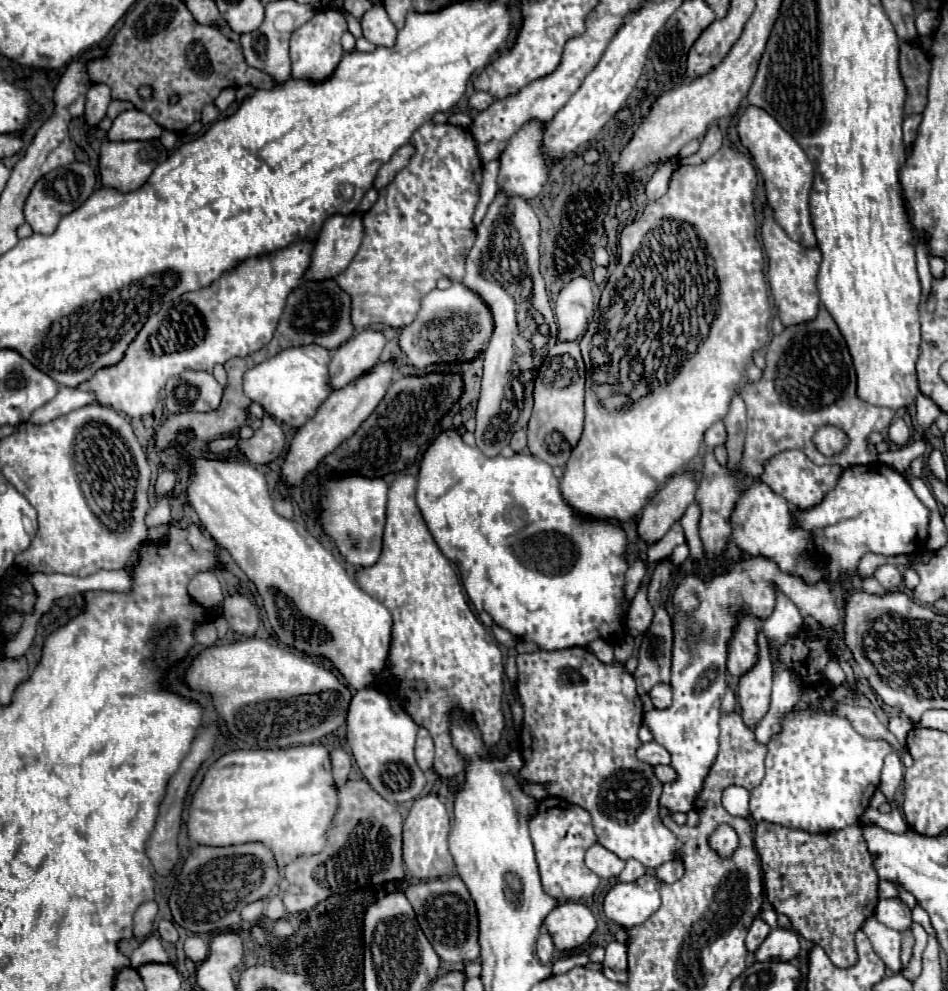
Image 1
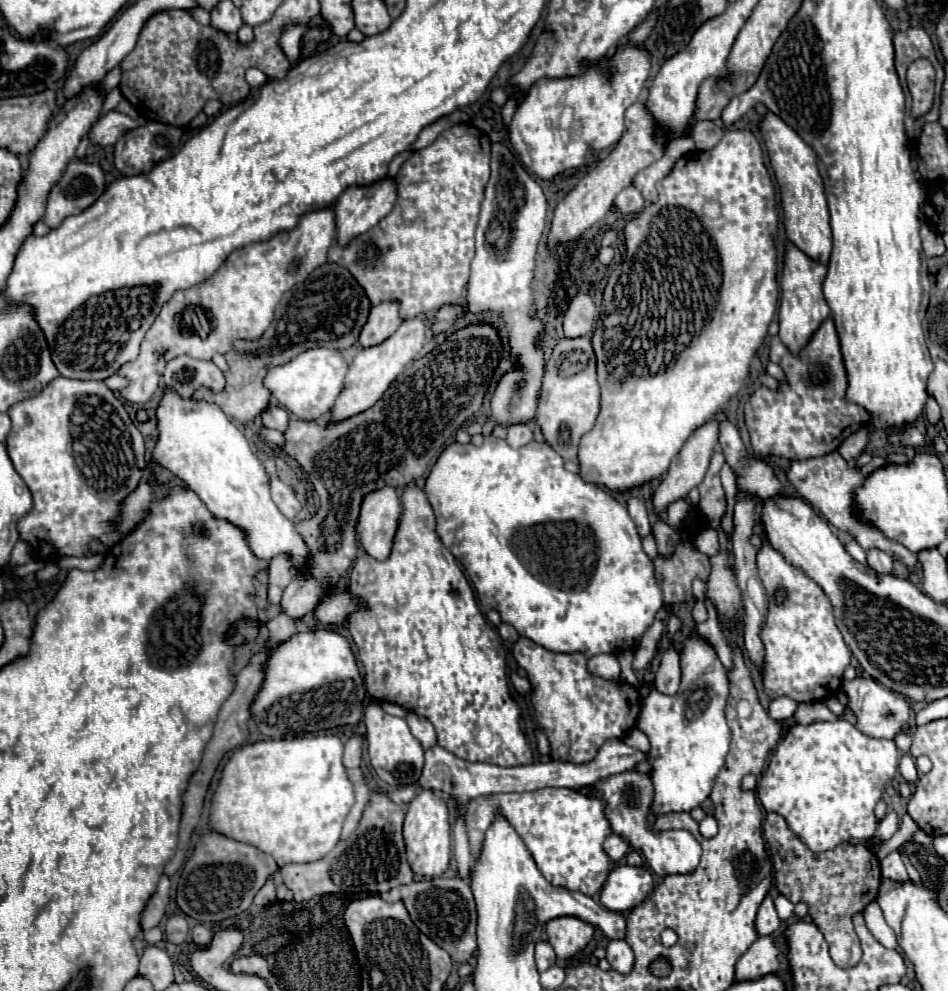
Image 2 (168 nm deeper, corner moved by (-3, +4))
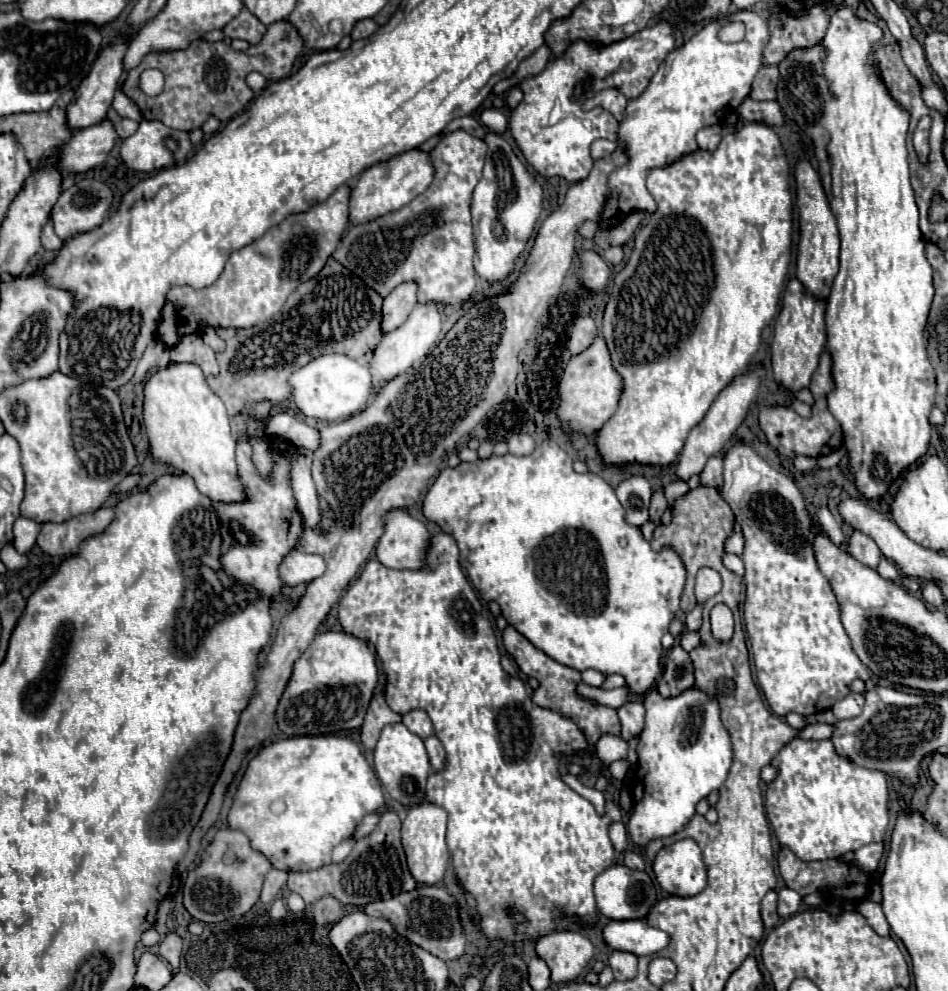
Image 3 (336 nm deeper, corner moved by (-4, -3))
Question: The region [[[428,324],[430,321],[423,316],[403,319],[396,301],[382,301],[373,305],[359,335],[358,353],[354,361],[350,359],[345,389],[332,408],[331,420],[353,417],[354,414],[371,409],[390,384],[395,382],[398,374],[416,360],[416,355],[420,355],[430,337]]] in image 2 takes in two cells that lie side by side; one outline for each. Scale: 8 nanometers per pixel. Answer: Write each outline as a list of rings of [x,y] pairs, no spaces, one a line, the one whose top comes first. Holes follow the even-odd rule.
[[[382,301],[378,305],[373,305],[360,332],[358,347],[378,345],[386,341],[402,324],[402,320],[398,302]]]
[[[423,316],[403,319],[402,324],[386,341],[382,341],[378,345],[358,347],[354,361],[350,359],[347,383],[332,408],[331,420],[353,417],[354,414],[371,409],[383,397],[390,384],[395,382],[398,374],[402,373],[402,370],[413,360],[416,360],[416,355],[420,355],[420,351],[424,349],[426,341],[430,337],[431,329],[428,329],[428,324],[430,321]]]

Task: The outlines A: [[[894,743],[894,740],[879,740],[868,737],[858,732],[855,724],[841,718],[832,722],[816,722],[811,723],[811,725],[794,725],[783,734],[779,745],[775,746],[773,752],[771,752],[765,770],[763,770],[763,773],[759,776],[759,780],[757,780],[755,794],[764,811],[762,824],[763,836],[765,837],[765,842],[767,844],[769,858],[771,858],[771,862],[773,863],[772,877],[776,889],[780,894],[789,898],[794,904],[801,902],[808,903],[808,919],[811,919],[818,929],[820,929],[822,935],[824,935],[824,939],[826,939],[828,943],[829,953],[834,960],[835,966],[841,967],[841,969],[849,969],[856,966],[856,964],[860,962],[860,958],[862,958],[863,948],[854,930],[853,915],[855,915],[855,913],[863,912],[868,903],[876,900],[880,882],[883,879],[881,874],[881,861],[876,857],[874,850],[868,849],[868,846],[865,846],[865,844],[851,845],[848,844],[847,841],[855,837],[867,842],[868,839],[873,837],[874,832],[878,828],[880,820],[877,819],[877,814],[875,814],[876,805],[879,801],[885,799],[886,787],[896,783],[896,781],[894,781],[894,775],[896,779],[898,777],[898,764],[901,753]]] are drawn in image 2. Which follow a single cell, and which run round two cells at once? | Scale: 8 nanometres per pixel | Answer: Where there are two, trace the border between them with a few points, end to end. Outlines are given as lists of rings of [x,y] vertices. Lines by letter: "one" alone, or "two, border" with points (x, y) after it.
A: two, border (764, 813), (772, 811), (779, 814), (790, 830), (813, 851), (827, 850), (846, 842)

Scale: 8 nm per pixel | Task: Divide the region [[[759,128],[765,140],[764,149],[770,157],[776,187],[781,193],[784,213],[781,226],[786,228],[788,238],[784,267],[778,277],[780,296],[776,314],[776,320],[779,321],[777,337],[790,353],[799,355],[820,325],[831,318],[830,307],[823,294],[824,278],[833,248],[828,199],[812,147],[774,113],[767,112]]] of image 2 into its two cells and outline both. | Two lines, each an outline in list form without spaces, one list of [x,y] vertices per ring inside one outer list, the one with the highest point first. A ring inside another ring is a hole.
[[[767,112],[759,123],[764,141],[764,149],[769,154],[772,175],[781,193],[783,216],[781,226],[787,235],[787,242],[800,249],[807,257],[827,266],[833,248],[833,233],[830,224],[828,199],[823,179],[812,147],[786,125],[780,117]]]
[[[792,243],[787,244],[785,252],[784,267],[778,277],[780,296],[776,314],[776,320],[779,321],[777,337],[781,339],[790,353],[799,355],[820,325],[826,319],[831,318],[830,307],[823,294],[827,266],[810,259]]]

